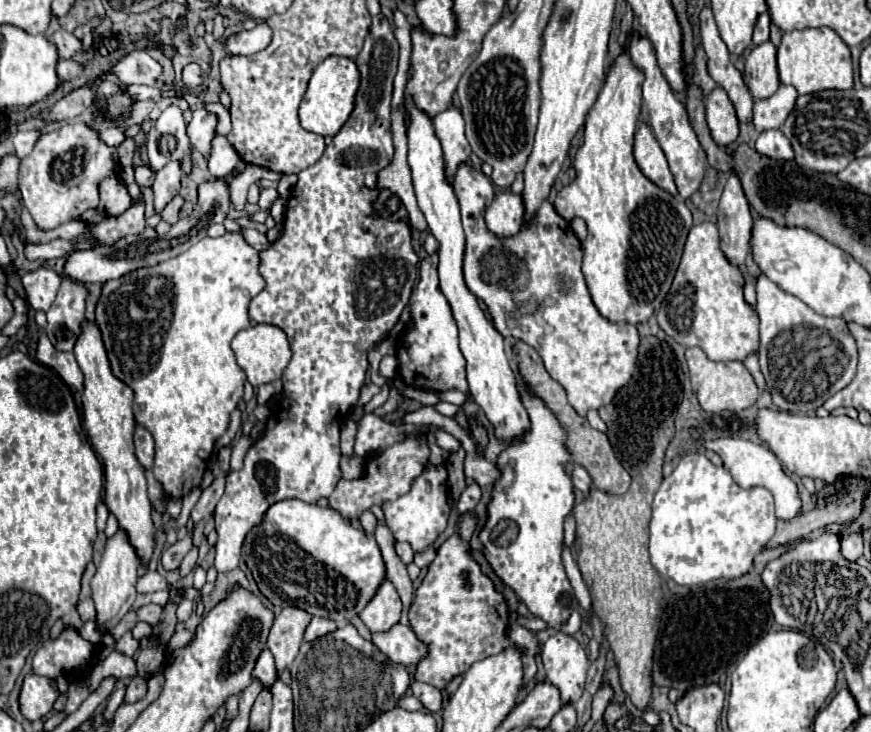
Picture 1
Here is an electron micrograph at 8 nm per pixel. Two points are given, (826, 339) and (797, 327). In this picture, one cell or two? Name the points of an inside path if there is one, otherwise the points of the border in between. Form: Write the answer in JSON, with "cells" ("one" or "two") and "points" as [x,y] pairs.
{"cells":"one","points":[[811,341]]}

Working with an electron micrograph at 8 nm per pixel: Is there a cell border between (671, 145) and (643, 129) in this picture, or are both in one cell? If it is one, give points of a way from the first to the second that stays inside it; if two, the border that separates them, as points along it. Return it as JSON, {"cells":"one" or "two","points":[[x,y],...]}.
{"cells":"two","points":[[647,121],[651,125],[652,131],[666,156],[677,187],[677,196]]}

